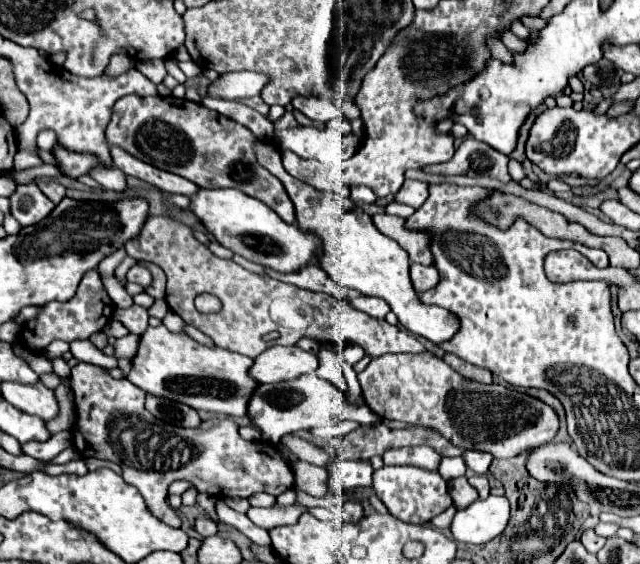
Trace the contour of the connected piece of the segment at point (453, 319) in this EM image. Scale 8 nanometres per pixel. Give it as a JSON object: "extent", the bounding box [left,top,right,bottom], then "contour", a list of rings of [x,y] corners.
{"extent":[255,140,459,344],"contour":[[[259,140],[255,146],[255,154],[259,164],[283,182],[289,198],[295,204],[299,228],[321,236],[319,266],[323,266],[323,270],[335,282],[339,282],[341,286],[359,290],[365,296],[383,298],[391,306],[391,310],[397,314],[399,322],[409,332],[419,334],[431,340],[433,344],[443,344],[443,342],[449,342],[449,338],[453,338],[453,334],[459,330],[459,318],[441,306],[429,306],[421,302],[419,292],[413,290],[413,284],[409,278],[409,266],[411,266],[409,254],[405,254],[405,250],[401,250],[397,242],[383,236],[373,226],[373,220],[369,214],[365,214],[349,198],[343,198],[339,194],[319,192],[313,186],[287,174],[287,170],[281,164],[281,152],[271,140]]]}

